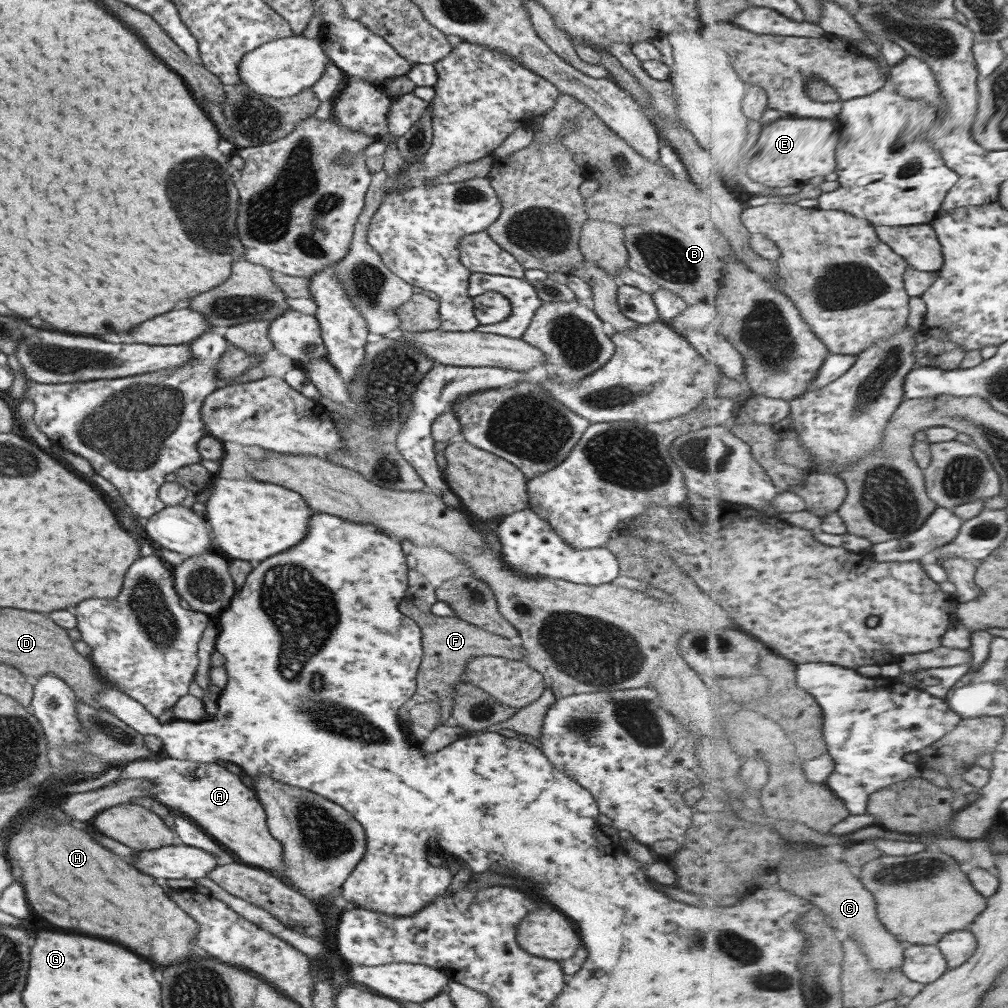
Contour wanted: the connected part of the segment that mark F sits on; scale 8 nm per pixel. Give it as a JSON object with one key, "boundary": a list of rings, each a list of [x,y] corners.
{"boundary":[[[408,600],[399,602],[399,611],[418,623],[421,628],[423,657],[417,672],[417,689],[411,696],[418,702],[446,698],[446,684],[450,684],[450,694],[460,681],[465,680],[465,666],[475,656],[497,656],[512,660],[526,660],[526,651],[522,646],[512,645],[510,639],[474,626],[460,617],[439,617],[422,612]]]}

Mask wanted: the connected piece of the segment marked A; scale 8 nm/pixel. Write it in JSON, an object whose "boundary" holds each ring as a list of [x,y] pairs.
{"boundary":[[[166,758],[165,760],[140,759],[120,765],[121,773],[115,782],[146,779],[153,784],[154,798],[174,812],[181,813],[200,826],[208,835],[238,854],[246,865],[271,872],[284,880],[282,843],[272,836],[267,816],[254,790],[244,786],[241,777],[228,772],[217,763],[198,763]]]}

